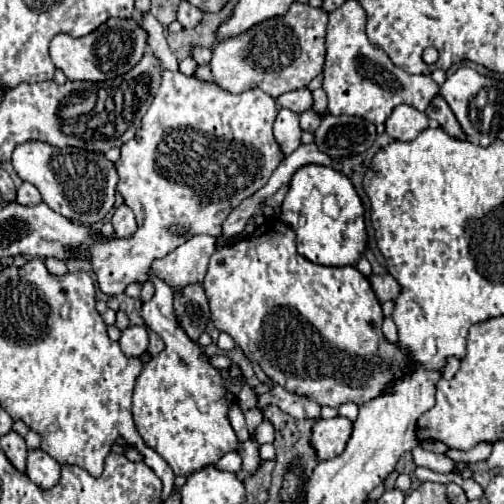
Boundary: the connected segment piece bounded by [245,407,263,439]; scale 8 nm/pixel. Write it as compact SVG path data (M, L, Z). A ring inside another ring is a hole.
M255 407L255 409L245 411L245 419L247 419L247 429L249 429L249 433L251 433L251 439L255 439L255 429L257 429L257 425L263 421L263 415L261 415L261 411Z

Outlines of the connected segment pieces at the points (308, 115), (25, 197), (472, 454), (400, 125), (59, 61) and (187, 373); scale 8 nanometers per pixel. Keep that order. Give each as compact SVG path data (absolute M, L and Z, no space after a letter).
M305 111L301 113L301 131L309 131L309 133L315 133L315 129L319 127L321 123L321 117L315 113L315 111Z
M23 183L17 189L17 199L15 201L21 203L21 205L37 205L37 203L41 203L41 193L39 193L39 189L35 185Z
M479 443L469 451L459 451L459 449L449 449L445 455L453 461L465 461L465 463L475 463L475 461L483 461L487 459L491 453L491 445L489 443Z
M409 105L395 107L389 119L385 121L387 135L397 141L413 141L427 127L429 127L427 115Z
M107 19L101 27L97 27L95 31L91 31L85 37L73 39L69 35L55 35L51 45L49 45L49 55L55 63L55 67L59 67L67 79L75 81L105 81L105 79L113 79L119 77L123 73L127 73L131 67L135 67L139 63L139 59L143 57L147 49L147 33L145 29L139 25L137 19Z
M157 279L157 293L149 303L143 303L141 317L145 325L153 329L165 343L165 351L147 361L135 383L133 393L133 419L143 441L155 449L173 470L174 475L191 475L219 461L225 453L237 451L243 459L241 477L251 475L259 463L259 443L245 441L239 445L237 435L229 423L229 399L235 395L227 391L225 379L217 367L209 363L209 357L201 353L173 315L173 291Z

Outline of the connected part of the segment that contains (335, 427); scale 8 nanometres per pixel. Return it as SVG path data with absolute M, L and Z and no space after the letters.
M345 417L315 421L315 425L311 427L311 437L309 437L309 443L315 449L315 457L319 461L337 457L345 449L351 429L353 425Z

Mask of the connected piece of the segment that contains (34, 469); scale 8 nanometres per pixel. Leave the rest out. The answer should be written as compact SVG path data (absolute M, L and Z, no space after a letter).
M41 449L29 451L27 459L27 477L39 487L39 489L51 489L59 483L61 477L61 465L47 455Z

